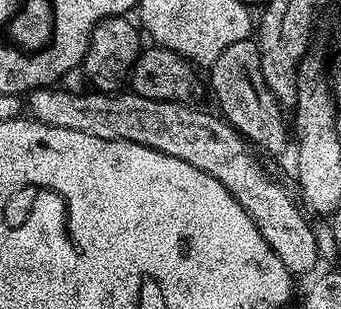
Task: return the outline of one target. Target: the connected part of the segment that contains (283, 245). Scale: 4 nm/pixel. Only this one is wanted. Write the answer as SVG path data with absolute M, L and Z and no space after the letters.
M39 88L29 91L28 114L33 121L43 122L49 126L88 132L88 136L100 136L104 140L119 138L136 144L145 144L156 152L164 152L168 156L176 156L176 160L184 160L192 164L192 168L200 168L200 172L208 172L216 176L216 180L220 180L220 184L224 184L224 188L232 192L232 196L242 205L244 212L252 216L256 228L260 228L260 236L264 236L268 248L272 248L272 252L280 256L280 260L289 268L291 275L306 274L314 265L319 265L316 236L313 235L311 223L300 209L299 203L295 199L294 203L289 194L262 171L261 164L254 159L252 154L254 152L248 147L246 140L217 113L209 114L206 110L197 110L194 104L184 102L148 100L133 92L69 94L61 88Z

